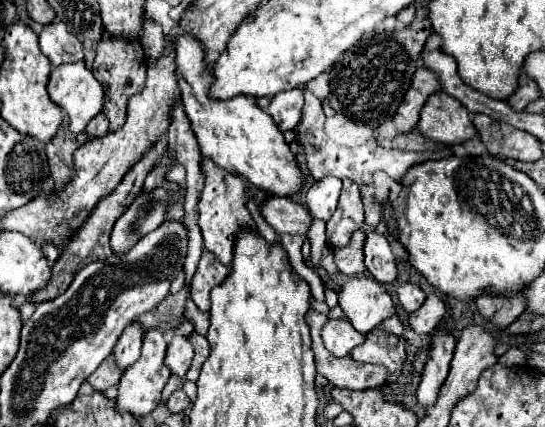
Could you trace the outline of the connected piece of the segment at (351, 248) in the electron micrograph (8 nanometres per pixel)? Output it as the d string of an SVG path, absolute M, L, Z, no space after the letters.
M358 230L358 232L354 232L348 246L344 246L340 250L334 250L334 262L336 262L336 266L342 274L356 276L356 274L362 274L362 270L366 270L364 256L362 256L364 236L366 234L362 230Z

